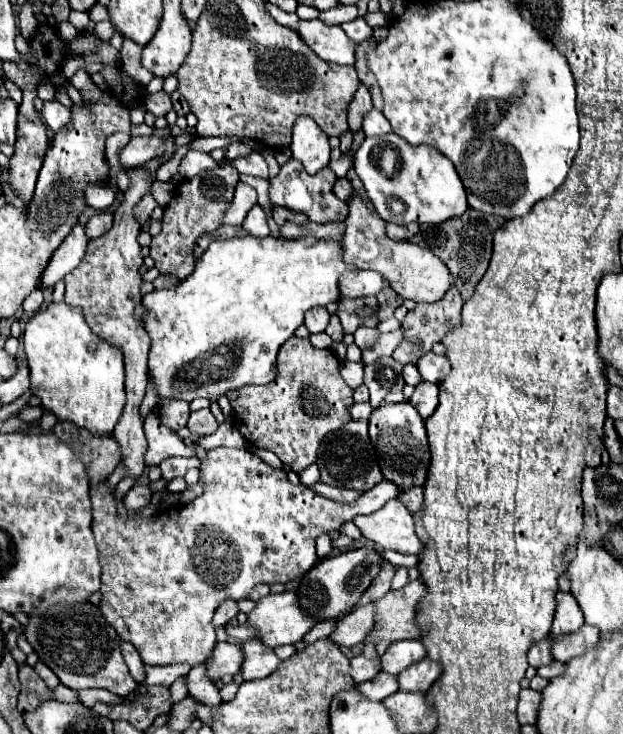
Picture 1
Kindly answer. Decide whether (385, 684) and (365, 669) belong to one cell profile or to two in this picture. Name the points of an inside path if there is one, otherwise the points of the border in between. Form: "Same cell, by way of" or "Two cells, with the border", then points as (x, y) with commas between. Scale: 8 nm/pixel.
Two cells, with the border (358, 686), (364, 684), (366, 681), (373, 681), (378, 676), (378, 673), (381, 673), (381, 671)

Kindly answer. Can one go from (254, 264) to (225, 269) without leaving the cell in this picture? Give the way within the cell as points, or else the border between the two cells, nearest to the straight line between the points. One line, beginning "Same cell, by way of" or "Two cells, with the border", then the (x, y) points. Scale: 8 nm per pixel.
Same cell, by way of (238, 263)

